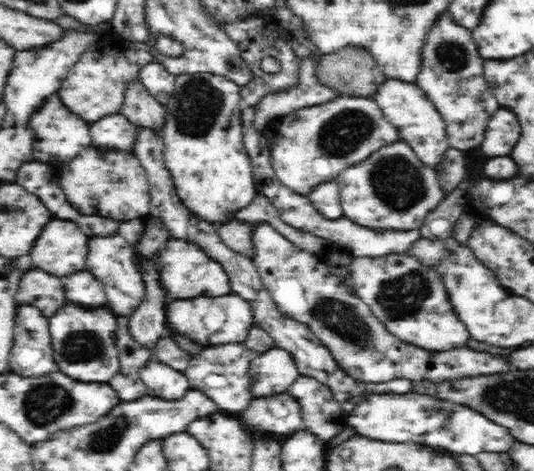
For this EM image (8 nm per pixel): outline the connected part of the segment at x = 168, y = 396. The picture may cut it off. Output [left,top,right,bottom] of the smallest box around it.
[139,357,192,403]

